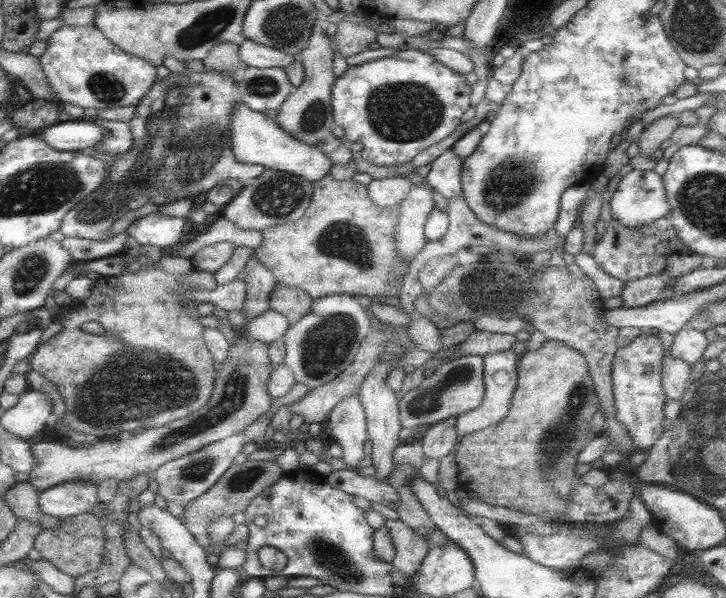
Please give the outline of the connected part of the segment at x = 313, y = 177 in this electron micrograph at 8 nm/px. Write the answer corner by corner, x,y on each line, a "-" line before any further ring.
237,100
229,116
229,143
236,162
242,164
260,164
265,169
282,171
298,175
304,180
315,183
329,174
331,160
315,146
294,138
276,122
264,113
249,109
242,101

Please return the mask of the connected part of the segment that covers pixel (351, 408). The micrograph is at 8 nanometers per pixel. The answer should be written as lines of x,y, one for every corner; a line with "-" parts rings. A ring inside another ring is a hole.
359,393
348,395
340,401
326,419
330,436
342,447
342,460
348,467
356,467
363,462
364,442
367,438
365,410

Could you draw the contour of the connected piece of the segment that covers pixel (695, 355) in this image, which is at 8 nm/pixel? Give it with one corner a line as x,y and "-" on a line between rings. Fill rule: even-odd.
682,328
673,335
672,356
683,360
686,364
694,365
702,358
708,344
704,331

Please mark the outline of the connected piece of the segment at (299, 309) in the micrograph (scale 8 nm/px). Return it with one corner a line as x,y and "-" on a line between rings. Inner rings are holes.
278,284
271,294
269,303
272,310
285,315
289,324
294,324
309,313
313,298
302,290

